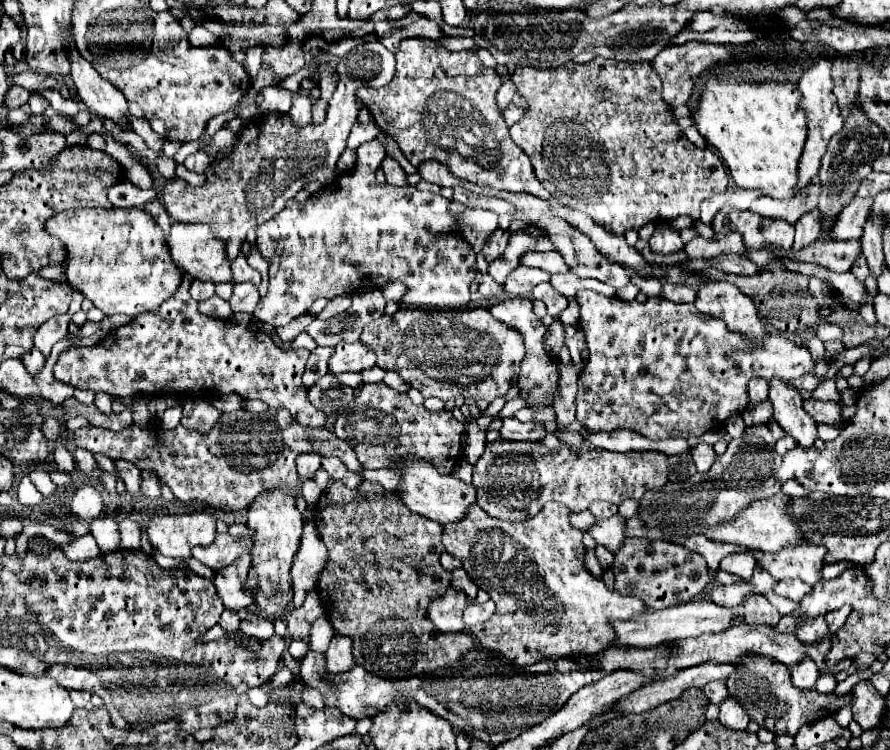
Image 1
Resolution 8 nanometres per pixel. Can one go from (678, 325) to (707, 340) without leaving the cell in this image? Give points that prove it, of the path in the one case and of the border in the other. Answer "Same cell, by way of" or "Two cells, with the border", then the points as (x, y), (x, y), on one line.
Same cell, by way of (691, 322)

